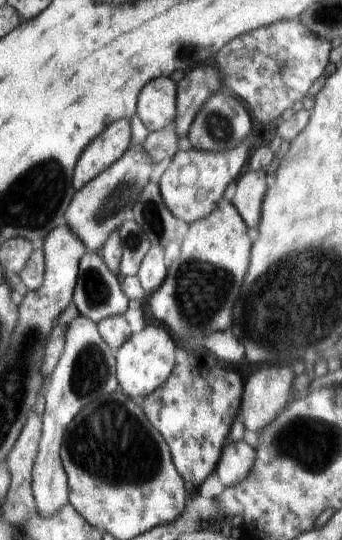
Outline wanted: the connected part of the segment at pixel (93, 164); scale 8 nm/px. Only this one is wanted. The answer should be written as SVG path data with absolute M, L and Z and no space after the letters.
M118 120L86 154L82 154L82 162L78 162L78 170L74 171L73 187L79 191L86 184L112 166L132 146L132 123Z

